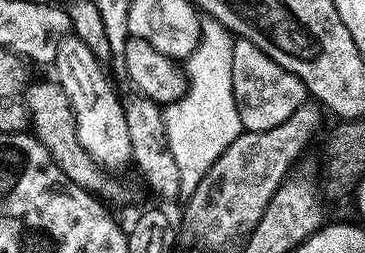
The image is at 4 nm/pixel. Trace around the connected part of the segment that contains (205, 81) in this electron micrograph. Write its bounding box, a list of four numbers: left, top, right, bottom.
[163,18,241,194]

